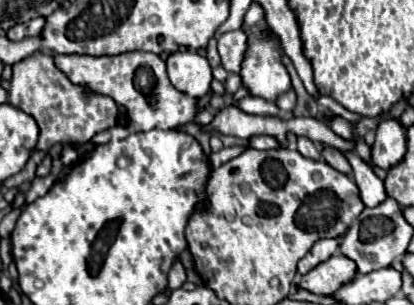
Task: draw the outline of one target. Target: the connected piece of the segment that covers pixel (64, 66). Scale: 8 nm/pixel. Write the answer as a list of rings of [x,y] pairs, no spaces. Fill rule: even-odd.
[[[134,51],[119,56],[63,56],[53,54],[55,66],[77,86],[89,88],[97,94],[109,96],[115,104],[125,106],[129,112],[129,132],[147,132],[151,128],[171,130],[181,124],[193,122],[197,100],[183,94],[169,82],[166,64],[153,52]],[[145,78],[153,78],[155,86],[143,92]]]

